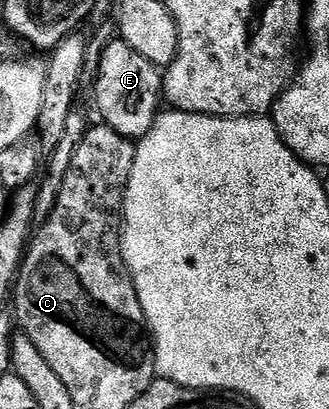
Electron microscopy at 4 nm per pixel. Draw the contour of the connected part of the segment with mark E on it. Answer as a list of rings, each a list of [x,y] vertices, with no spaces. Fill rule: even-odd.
[[[117,37],[107,45],[107,49],[103,49],[103,57],[99,61],[95,79],[100,122],[115,129],[115,133],[123,137],[140,141],[153,128],[153,122],[156,121],[163,103],[162,72],[155,65],[151,65],[147,57],[139,57],[139,53],[131,49],[131,45]]]

